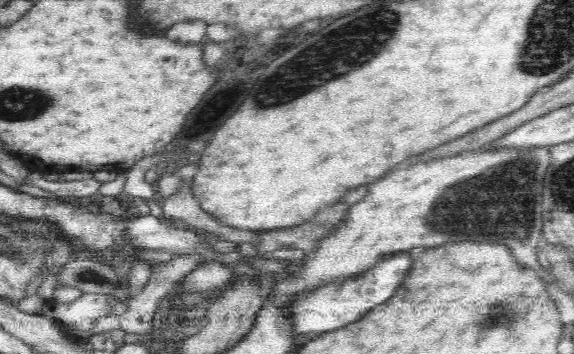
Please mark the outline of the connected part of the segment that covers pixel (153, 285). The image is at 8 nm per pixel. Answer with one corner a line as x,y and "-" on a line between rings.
187,253
187,255
176,255
168,262
158,262
156,266
152,269
150,280
142,288
142,290
127,299
127,312
120,315
120,320
122,323
122,329
126,333
137,333
137,335
149,335
153,329
153,322
155,317
155,312
160,305
166,301
168,296
175,294
175,283
183,280
183,277
187,273
195,270
200,263
208,263
209,261
206,257
202,255
197,255
196,253

